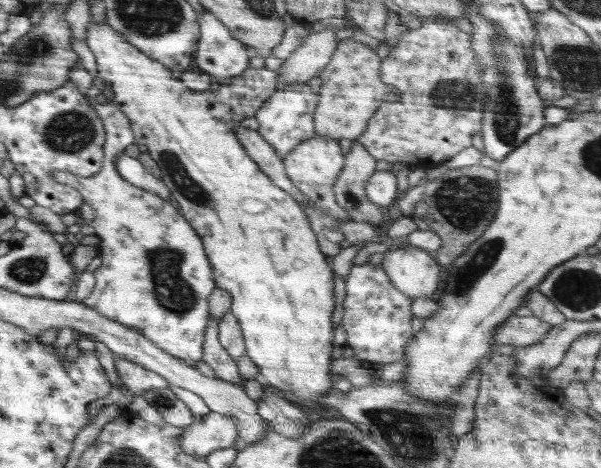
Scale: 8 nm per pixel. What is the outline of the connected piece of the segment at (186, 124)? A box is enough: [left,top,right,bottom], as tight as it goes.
[85,16,335,401]

